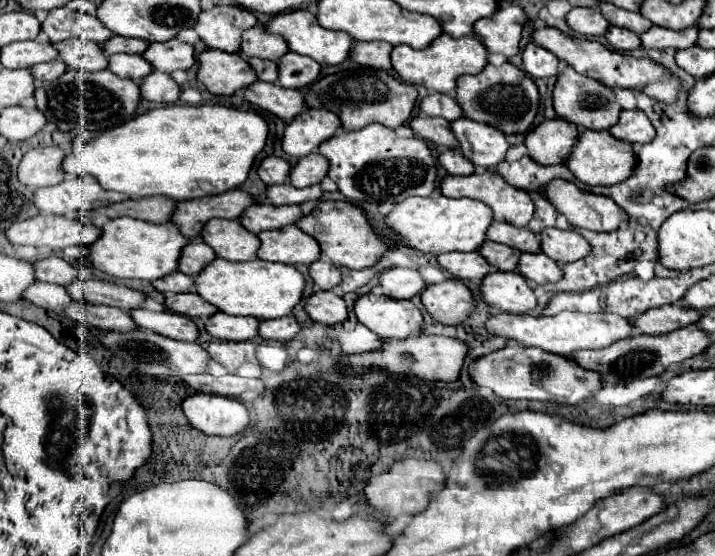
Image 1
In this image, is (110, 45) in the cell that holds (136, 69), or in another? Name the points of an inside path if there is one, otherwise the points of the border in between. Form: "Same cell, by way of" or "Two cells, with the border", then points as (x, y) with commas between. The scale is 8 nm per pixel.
Two cells, with the border (109, 56), (118, 53), (138, 54), (142, 56)

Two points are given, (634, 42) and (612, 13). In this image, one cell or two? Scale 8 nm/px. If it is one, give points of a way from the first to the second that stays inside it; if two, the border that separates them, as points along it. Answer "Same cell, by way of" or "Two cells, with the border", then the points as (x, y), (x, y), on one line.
Two cells, with the border (610, 25), (621, 27), (624, 29), (629, 29), (631, 32), (634, 32), (636, 33), (636, 35), (640, 36)

